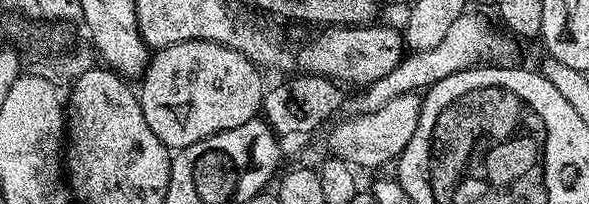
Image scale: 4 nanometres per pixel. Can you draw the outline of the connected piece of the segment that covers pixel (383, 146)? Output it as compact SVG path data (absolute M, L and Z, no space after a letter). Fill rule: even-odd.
M413 92L392 99L392 103L380 107L380 111L375 113L347 116L347 121L340 122L330 137L333 156L344 159L359 170L378 169L389 161L391 164L401 155L404 147L408 147L408 139L412 139L412 131L416 131L421 110L422 97Z

